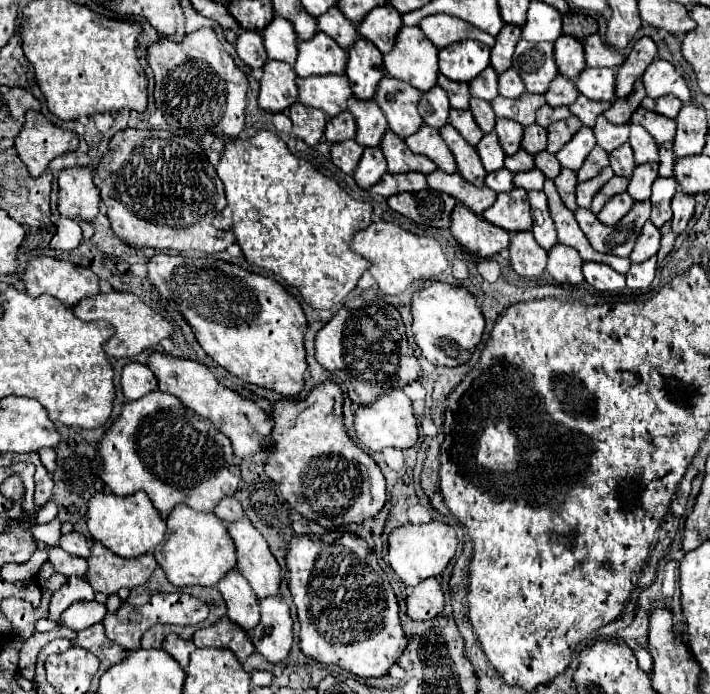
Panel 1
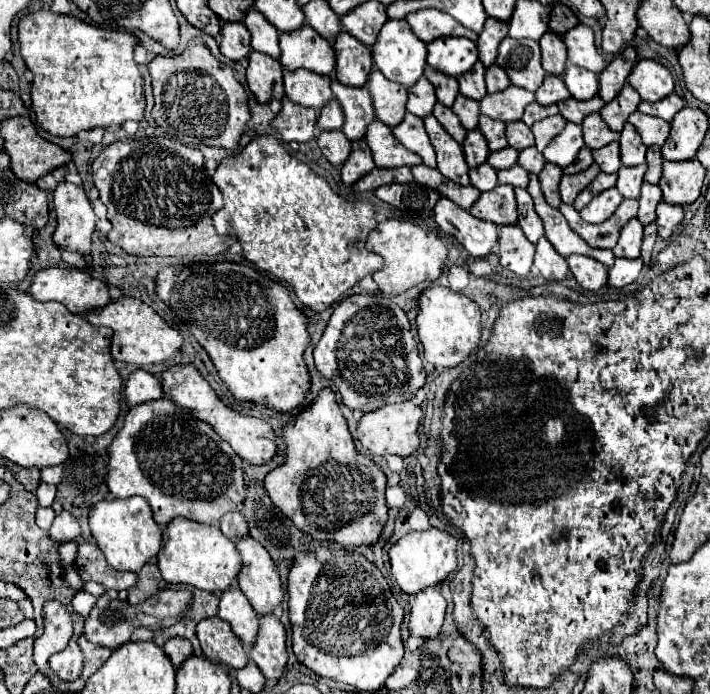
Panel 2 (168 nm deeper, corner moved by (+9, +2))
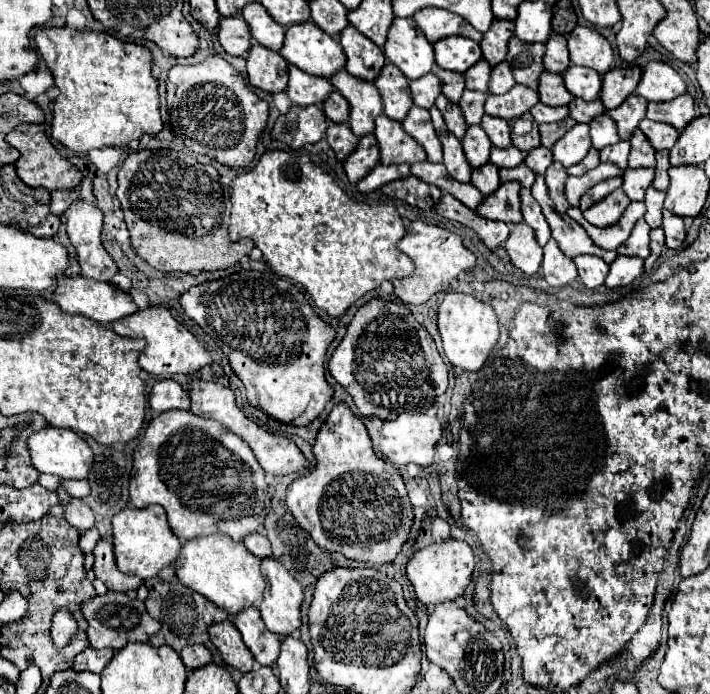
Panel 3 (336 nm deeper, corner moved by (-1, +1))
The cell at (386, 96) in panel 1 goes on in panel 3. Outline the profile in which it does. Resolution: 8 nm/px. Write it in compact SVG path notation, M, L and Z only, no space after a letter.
M387 62L375 80L375 86L383 100L383 114L391 120L403 120L413 106L411 92L409 92L409 80L401 74L401 70Z

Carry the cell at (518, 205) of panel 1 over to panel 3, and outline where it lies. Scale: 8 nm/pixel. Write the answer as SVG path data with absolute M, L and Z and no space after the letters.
M503 182L493 194L485 196L477 206L477 212L487 220L501 222L523 222L521 202L519 202L519 182Z

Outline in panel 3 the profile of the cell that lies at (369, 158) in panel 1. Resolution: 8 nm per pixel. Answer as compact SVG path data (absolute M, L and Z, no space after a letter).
M365 134L359 138L355 150L347 156L343 168L351 184L357 184L363 176L367 176L379 164L379 148L373 134Z

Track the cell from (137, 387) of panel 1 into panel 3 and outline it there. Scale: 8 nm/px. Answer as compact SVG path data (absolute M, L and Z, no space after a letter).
M161 380L153 386L149 404L157 414L161 414L161 412L175 410L175 408L189 410L191 400L189 400L187 390L183 390L181 384L177 384L175 380Z

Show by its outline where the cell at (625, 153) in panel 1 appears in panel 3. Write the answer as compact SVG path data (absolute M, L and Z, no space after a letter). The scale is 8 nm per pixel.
M617 142L617 144L611 144L607 148L601 150L601 162L611 162L611 164L617 164L619 168L627 168L627 156L629 156L629 142Z

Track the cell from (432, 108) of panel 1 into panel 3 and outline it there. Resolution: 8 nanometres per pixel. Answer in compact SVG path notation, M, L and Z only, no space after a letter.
M425 74L417 80L409 82L409 90L411 90L411 98L413 104L419 108L431 108L435 98L441 94L441 86L439 86L439 78L435 74Z

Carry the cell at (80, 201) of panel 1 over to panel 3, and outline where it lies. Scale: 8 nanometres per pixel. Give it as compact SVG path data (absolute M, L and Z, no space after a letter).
M73 202L71 208L65 212L65 216L67 216L67 234L77 250L83 276L111 282L111 278L119 272L119 268L115 260L105 252L99 240L103 226L101 210L87 202Z

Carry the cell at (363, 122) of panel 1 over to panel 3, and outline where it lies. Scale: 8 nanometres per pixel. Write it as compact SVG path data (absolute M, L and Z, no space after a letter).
M339 70L333 78L331 84L335 90L339 90L349 106L351 106L351 114L349 114L349 126L351 130L361 138L363 134L371 134L375 128L375 118L381 114L381 96L375 88L373 82L355 78L351 74L347 74L347 70Z

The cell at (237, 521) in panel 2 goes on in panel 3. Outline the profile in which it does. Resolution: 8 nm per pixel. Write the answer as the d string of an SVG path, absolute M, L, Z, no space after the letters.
M251 534L251 536L247 536L245 540L243 540L243 544L245 544L245 548L249 548L249 552L251 554L255 554L257 558L269 558L269 556L273 556L271 554L271 546L269 546L269 542L267 542L267 538L265 536L261 536L261 534Z

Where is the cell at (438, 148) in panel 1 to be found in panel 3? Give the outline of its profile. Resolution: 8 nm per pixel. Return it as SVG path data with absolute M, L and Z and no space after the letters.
M413 106L401 124L403 124L405 132L411 138L415 138L425 148L429 162L441 162L443 160L441 146L439 146L439 138L435 134L433 126L431 126L429 110L419 108L419 106Z

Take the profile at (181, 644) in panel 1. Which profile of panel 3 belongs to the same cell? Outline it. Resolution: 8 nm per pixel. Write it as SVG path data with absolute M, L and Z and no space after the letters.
M185 646L181 650L181 660L187 670L195 670L211 662L211 652L205 646Z

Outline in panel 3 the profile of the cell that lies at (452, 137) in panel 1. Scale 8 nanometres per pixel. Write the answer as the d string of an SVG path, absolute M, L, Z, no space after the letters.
M435 106L429 108L431 112L431 120L433 120L433 128L441 140L443 146L443 164L447 168L447 172L457 180L457 182L469 182L471 180L471 166L465 160L461 142L443 126L443 116L439 114L439 110Z

